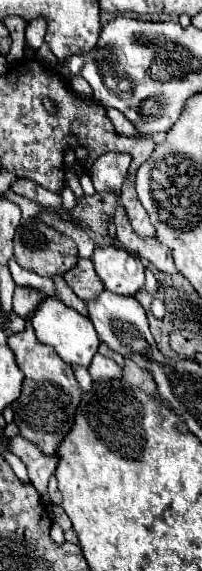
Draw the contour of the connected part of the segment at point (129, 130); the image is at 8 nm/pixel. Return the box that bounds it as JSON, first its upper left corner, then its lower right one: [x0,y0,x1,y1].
[107,108,151,136]

